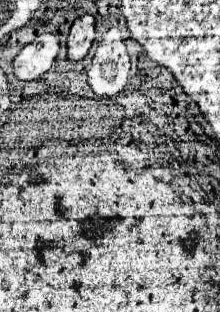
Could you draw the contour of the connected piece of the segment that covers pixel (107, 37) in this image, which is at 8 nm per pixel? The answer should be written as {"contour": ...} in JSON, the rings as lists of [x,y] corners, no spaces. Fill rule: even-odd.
{"contour":[[[111,27],[97,43],[89,67],[89,83],[101,89],[101,97],[115,97],[129,79],[129,53],[117,27]]]}

